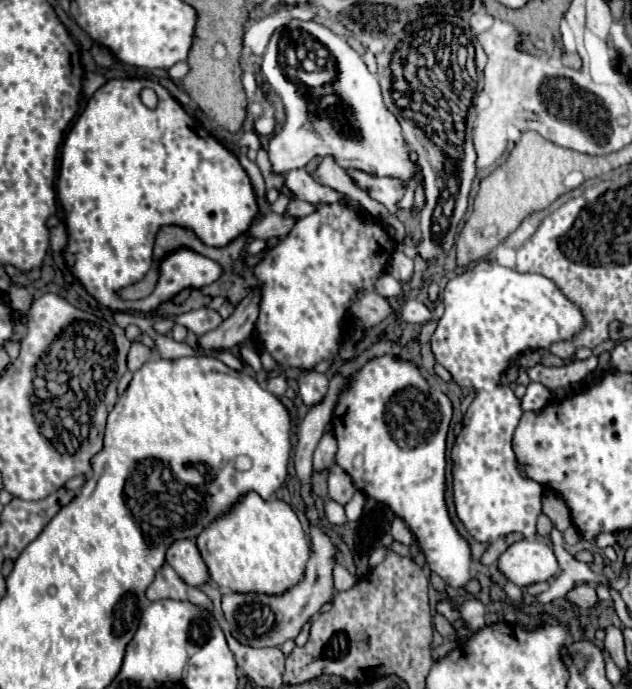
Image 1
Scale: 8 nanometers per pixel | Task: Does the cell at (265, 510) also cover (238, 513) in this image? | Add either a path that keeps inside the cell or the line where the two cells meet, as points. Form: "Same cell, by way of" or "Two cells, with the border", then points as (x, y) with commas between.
Same cell, by way of (252, 506)

